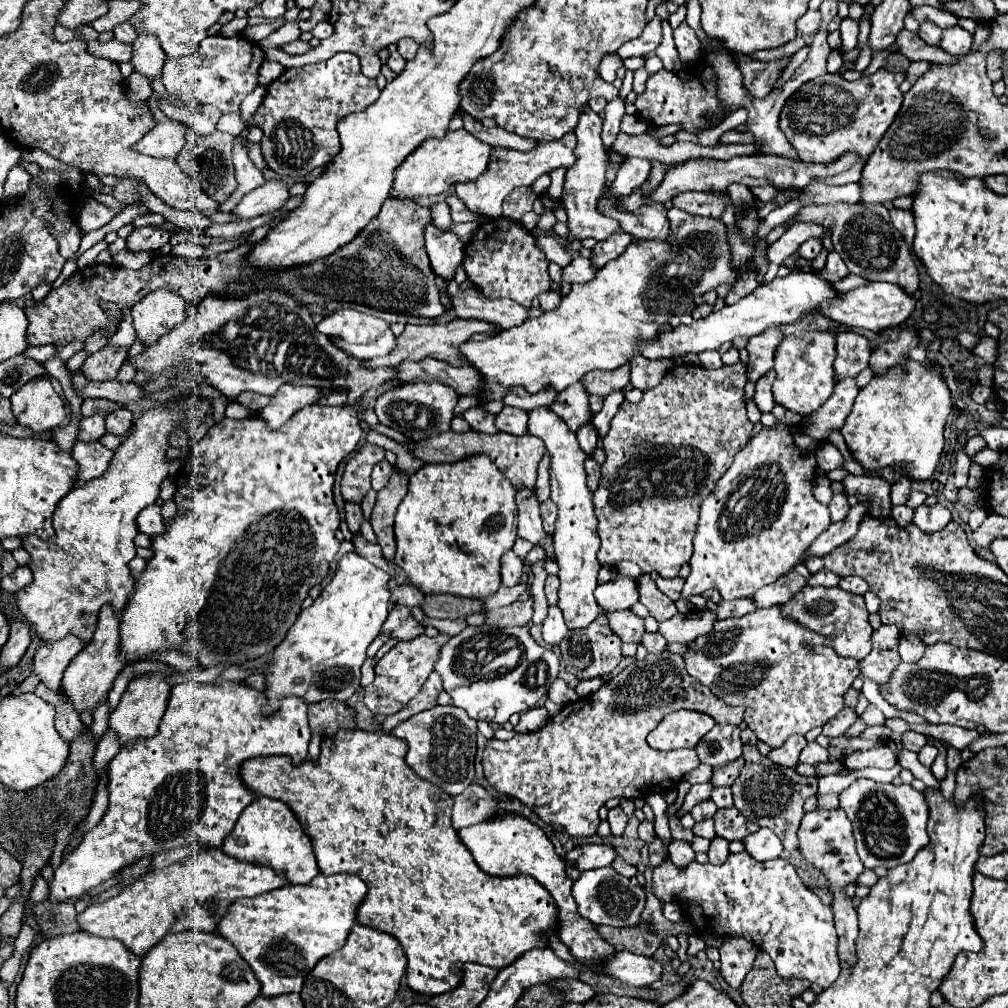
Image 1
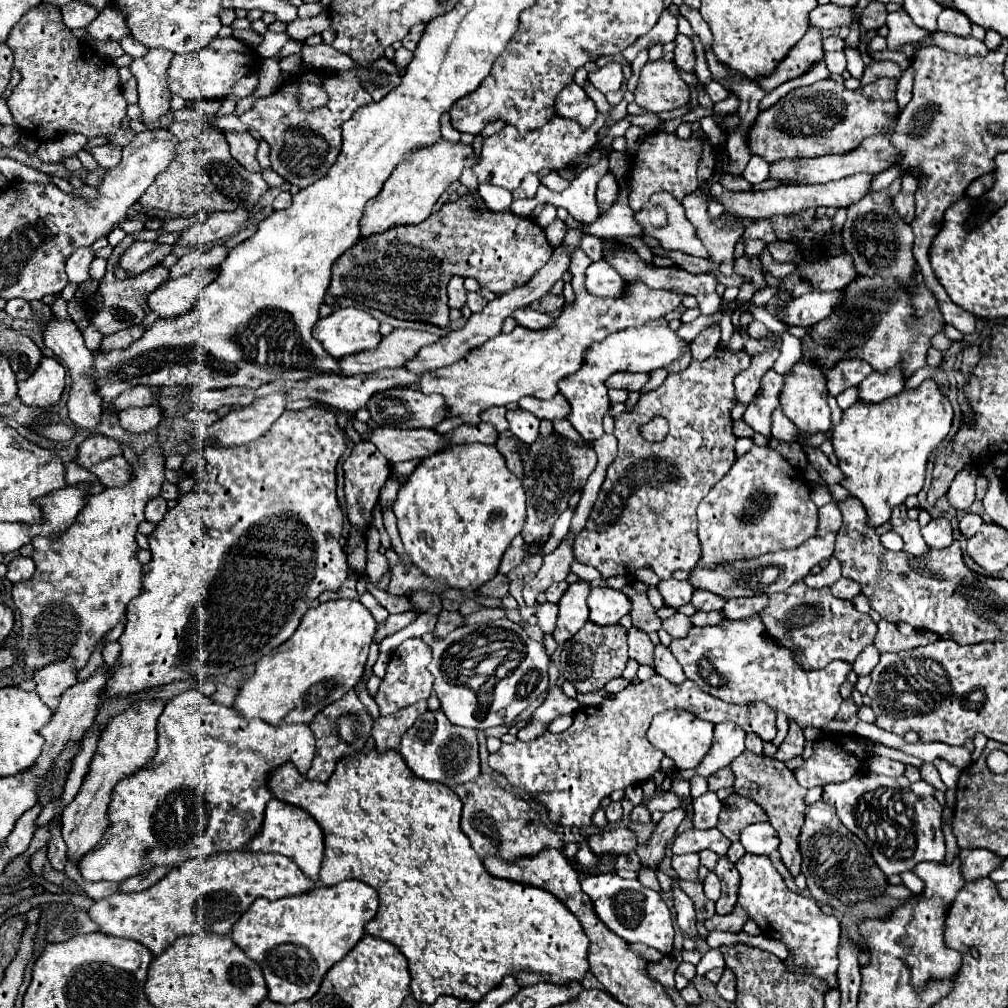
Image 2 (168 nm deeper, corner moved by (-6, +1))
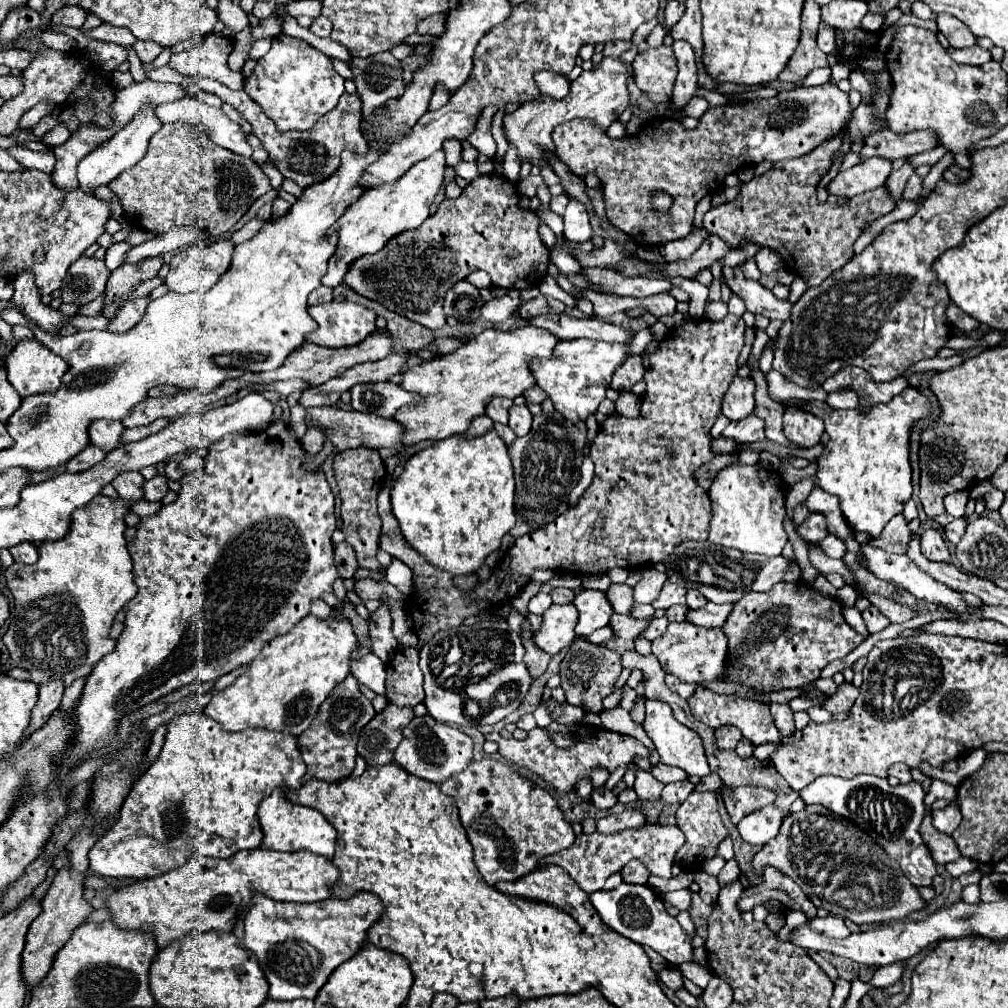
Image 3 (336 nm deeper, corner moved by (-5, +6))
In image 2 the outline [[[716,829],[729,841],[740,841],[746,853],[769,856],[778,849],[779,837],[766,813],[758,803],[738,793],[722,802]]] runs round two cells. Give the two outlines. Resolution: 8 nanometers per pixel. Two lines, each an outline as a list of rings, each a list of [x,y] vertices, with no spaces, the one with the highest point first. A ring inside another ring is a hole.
[[[732,793],[722,802],[716,829],[729,841],[740,841],[742,830],[753,823],[768,822],[766,813],[755,801]]]
[[[769,822],[753,823],[742,830],[740,843],[746,853],[769,856],[778,849],[779,837]]]

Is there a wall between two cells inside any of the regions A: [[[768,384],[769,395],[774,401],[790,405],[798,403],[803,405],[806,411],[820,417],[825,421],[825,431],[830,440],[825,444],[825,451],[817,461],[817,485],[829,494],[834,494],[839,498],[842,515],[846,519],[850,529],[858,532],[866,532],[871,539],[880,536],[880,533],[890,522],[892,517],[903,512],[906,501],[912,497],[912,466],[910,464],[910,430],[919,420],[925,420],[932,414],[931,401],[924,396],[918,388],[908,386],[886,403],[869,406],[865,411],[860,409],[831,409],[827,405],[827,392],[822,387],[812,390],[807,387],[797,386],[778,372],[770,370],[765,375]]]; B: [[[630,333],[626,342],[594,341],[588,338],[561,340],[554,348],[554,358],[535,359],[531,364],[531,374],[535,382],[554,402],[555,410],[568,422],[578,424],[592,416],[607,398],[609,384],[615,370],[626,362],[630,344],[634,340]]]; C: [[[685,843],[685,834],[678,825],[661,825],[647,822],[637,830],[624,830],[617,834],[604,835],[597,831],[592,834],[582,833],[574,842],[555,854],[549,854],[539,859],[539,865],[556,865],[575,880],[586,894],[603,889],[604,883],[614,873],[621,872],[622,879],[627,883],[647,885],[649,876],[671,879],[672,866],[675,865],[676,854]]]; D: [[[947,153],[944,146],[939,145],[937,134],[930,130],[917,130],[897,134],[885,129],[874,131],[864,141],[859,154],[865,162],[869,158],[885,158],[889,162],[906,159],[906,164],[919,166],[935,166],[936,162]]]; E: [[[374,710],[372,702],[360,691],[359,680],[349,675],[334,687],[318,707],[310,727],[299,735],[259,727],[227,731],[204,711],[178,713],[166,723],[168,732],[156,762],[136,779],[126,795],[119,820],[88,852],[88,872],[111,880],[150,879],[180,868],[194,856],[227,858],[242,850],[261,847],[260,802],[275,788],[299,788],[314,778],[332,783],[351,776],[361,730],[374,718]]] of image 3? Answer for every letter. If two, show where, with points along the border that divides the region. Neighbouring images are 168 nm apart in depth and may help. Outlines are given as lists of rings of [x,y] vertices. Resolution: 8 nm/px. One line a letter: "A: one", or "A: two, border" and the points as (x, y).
A: two, border (824, 401), (818, 399), (791, 399), (784, 403)
B: one
C: two, border (621, 871), (621, 868), (630, 859), (637, 858), (651, 874)
D: two, border (939, 145), (914, 153), (906, 159)
E: two, border (299, 735), (297, 738), (297, 748), (306, 766), (306, 771), (301, 777), (303, 782)

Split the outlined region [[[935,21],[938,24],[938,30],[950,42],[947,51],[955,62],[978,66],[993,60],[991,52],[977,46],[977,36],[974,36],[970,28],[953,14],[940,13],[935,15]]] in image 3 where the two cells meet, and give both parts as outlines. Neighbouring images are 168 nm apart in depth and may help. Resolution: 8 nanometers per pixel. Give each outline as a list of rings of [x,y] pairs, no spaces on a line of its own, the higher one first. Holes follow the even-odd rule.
[[[940,13],[935,15],[938,30],[948,39],[954,49],[965,49],[976,45],[977,36],[974,36],[970,28],[959,21],[953,14]]]
[[[977,45],[965,49],[954,49],[954,47],[949,46],[947,51],[950,58],[955,60],[955,62],[959,62],[959,64],[978,66],[989,62],[989,60],[993,60],[989,50],[985,50],[985,48]]]

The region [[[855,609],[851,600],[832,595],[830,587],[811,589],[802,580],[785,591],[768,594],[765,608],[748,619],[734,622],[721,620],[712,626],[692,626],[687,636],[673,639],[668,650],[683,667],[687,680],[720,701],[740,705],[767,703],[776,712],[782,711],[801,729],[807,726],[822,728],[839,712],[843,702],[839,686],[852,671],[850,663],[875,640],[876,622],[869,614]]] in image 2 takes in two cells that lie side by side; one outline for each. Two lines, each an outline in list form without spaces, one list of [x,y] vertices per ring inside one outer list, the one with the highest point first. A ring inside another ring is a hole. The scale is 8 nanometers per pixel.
[[[798,581],[794,586],[785,591],[768,594],[768,602],[762,611],[756,613],[767,635],[771,637],[781,647],[790,650],[798,665],[804,671],[815,671],[825,668],[828,663],[841,660],[851,663],[858,659],[859,653],[870,643],[874,643],[876,635],[876,622],[871,619],[869,614],[855,610],[851,600],[839,599],[831,594],[830,587],[820,587],[811,589],[805,582]]]
[[[752,615],[742,621],[728,622],[721,620],[716,625],[694,627],[687,636],[675,638],[669,643],[669,652],[683,667],[687,680],[695,683],[701,691],[724,701],[725,703],[749,704],[756,702],[767,703],[776,712],[783,712],[787,719],[797,723],[801,729],[807,726],[822,728],[836,718],[839,707],[843,702],[839,694],[839,686],[846,681],[847,674],[852,671],[850,663],[841,660],[828,663],[825,668],[815,671],[804,671],[793,660],[793,655],[786,647],[781,647],[771,637],[760,621],[758,615]]]

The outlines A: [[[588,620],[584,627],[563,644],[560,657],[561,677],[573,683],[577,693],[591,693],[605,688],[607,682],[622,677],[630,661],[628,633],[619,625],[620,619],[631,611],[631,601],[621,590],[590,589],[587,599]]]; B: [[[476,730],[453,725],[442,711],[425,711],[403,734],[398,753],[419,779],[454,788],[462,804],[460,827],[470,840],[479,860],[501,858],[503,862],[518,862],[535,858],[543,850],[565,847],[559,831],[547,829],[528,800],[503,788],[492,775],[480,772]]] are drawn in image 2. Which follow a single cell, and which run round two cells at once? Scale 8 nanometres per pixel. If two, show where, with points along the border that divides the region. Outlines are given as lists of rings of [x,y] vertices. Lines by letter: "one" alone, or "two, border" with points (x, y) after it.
A: two, border (588, 619), (598, 626), (618, 624)
B: two, border (480, 774), (471, 780), (453, 787)

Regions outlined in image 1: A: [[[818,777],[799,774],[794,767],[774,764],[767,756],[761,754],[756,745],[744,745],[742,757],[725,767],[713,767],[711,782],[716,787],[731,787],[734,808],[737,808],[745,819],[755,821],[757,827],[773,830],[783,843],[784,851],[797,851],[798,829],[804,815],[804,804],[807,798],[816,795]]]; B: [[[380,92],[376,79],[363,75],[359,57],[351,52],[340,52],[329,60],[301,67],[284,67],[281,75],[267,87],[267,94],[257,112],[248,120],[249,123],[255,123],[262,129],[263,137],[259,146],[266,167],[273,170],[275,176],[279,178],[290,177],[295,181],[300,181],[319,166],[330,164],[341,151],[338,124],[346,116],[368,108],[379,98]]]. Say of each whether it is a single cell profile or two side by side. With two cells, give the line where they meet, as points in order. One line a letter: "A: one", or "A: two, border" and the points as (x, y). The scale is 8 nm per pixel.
A: two, border (742, 756), (744, 763), (739, 775), (731, 786)
B: one

